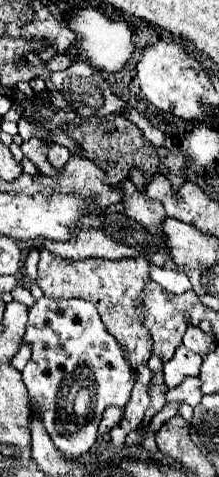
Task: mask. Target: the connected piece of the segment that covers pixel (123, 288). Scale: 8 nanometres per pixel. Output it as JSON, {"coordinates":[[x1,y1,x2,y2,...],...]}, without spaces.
{"coordinates":[[39,247,39,277,37,283,43,289,45,297,81,297,91,301,107,331,125,347,125,355,133,367,147,363,151,351,153,351,153,339,149,331,143,325,143,289,149,283,149,261,145,257,137,259,85,259,85,261,73,261,63,259,47,251,45,247]]}

